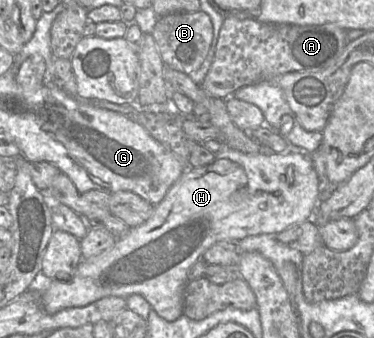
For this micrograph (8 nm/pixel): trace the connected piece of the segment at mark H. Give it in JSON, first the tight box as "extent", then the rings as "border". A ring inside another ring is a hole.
{"extent":[42,145,321,322],"border":[[[223,145],[222,149],[215,153],[215,160],[213,163],[202,167],[186,169],[181,177],[168,190],[163,200],[154,206],[154,212],[146,222],[137,227],[130,228],[130,230],[124,236],[117,239],[116,243],[110,249],[97,256],[83,259],[68,280],[54,279],[44,283],[42,291],[43,308],[47,313],[54,314],[65,308],[86,306],[94,301],[108,296],[127,298],[132,294],[138,294],[148,301],[152,310],[155,311],[159,317],[166,321],[173,322],[183,315],[185,287],[190,281],[189,271],[193,265],[202,259],[203,254],[210,247],[222,241],[239,242],[240,240],[249,236],[278,234],[292,225],[313,220],[315,211],[317,208],[319,208],[319,204],[321,203],[318,201],[319,193],[318,175],[309,155],[306,152],[275,153],[273,151],[268,151],[257,154],[246,154]]]}

